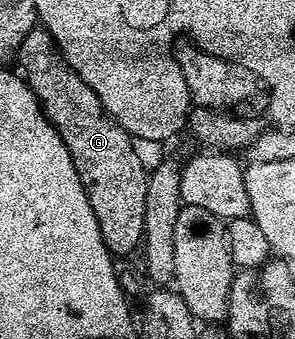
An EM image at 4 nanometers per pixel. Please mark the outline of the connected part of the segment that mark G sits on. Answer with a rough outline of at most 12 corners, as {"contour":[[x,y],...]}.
{"contour":[[44,26],[25,82],[83,181],[110,255],[145,238],[133,136]]}

